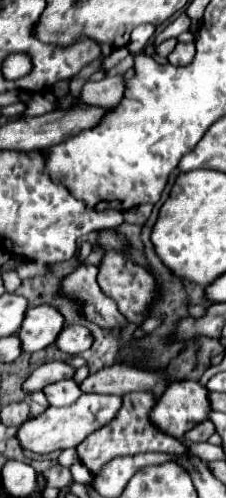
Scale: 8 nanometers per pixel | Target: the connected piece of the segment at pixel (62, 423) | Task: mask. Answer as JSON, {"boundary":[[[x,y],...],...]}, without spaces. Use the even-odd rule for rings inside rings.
{"boundary":[[[83,393],[75,401],[75,405],[69,405],[63,409],[49,407],[41,415],[27,419],[19,427],[17,437],[19,437],[23,449],[35,451],[35,453],[51,453],[51,451],[63,451],[69,447],[77,447],[87,435],[91,435],[91,431],[97,431],[99,427],[103,427],[103,423],[109,423],[111,419],[115,419],[115,411],[119,411],[121,405],[123,405],[123,399],[119,395]]]}

